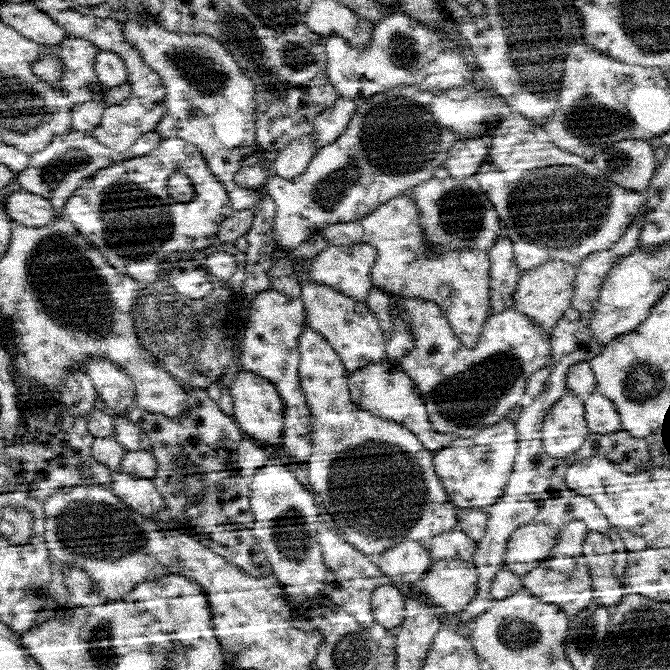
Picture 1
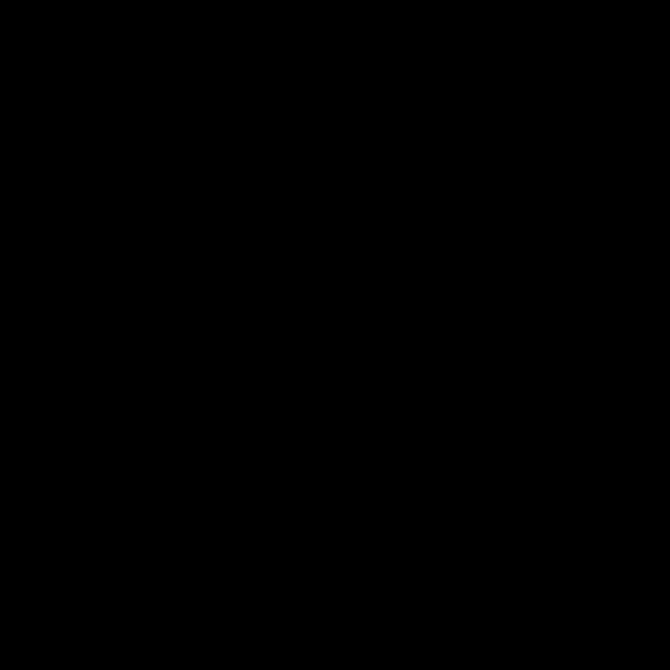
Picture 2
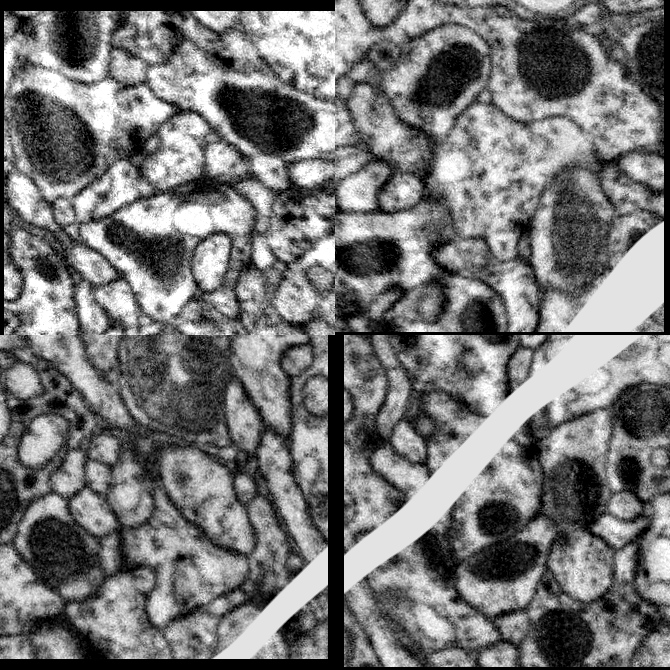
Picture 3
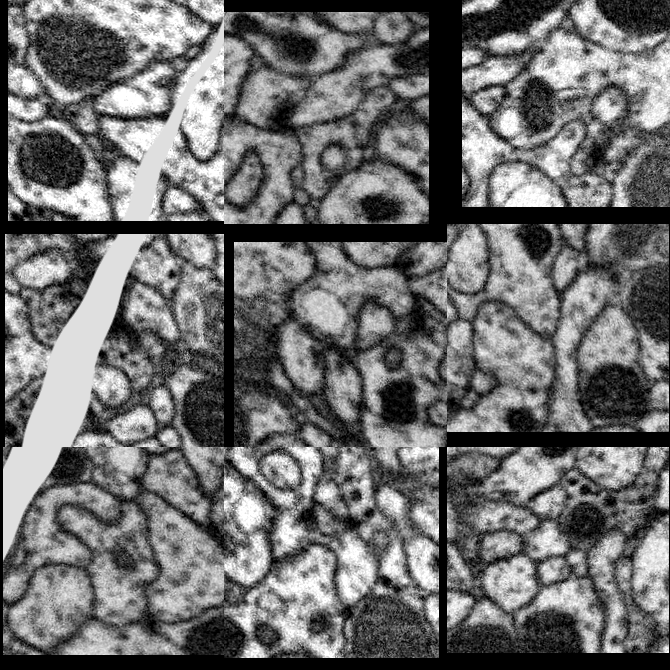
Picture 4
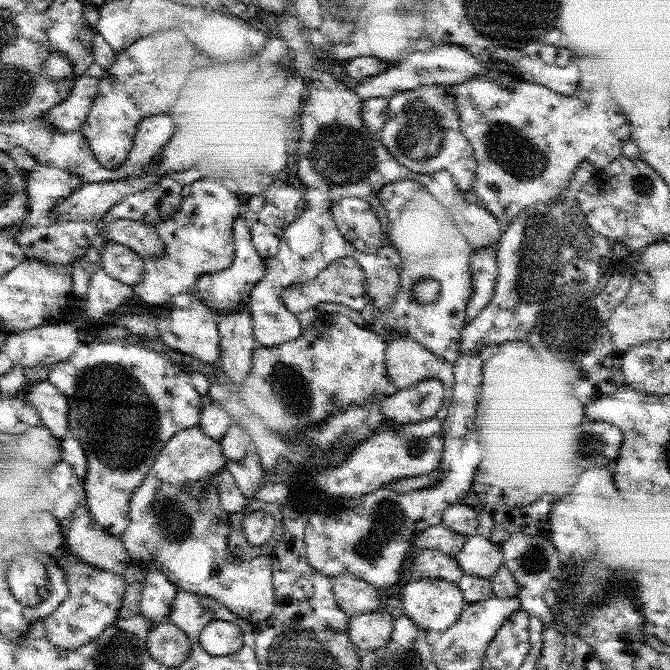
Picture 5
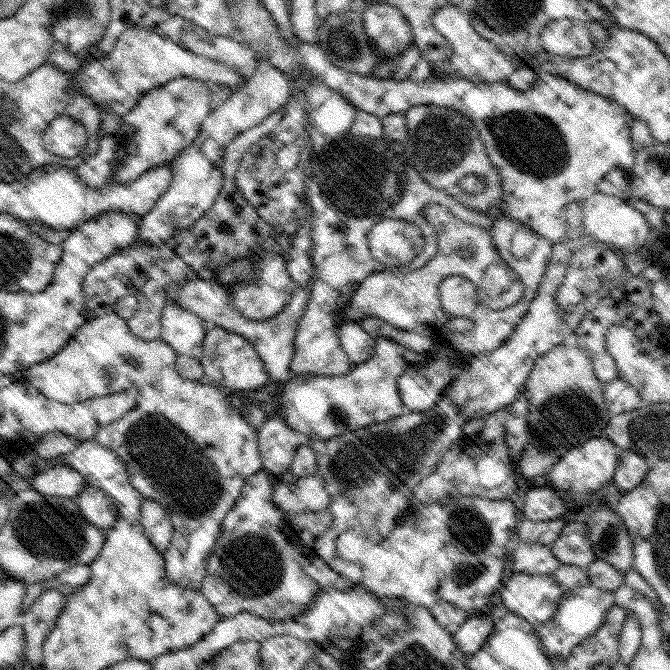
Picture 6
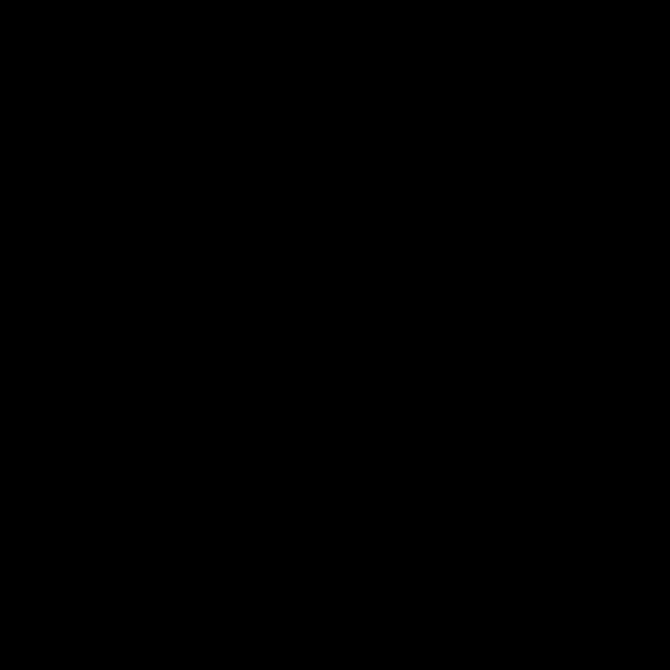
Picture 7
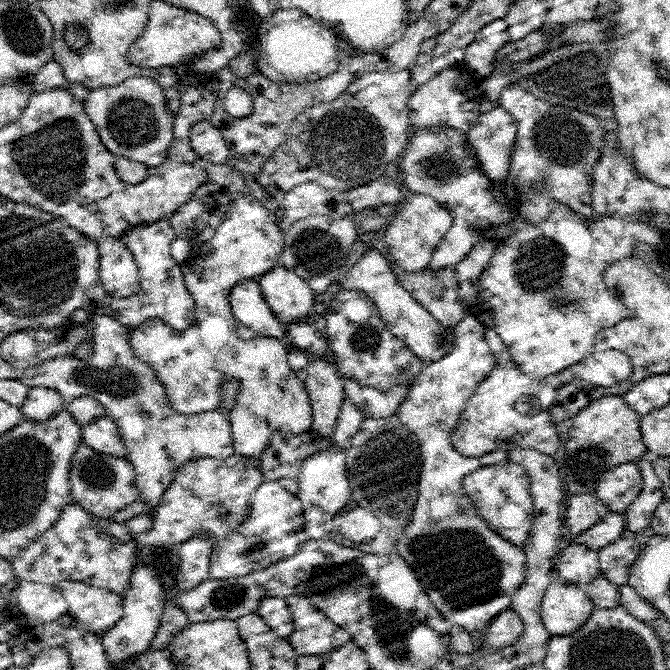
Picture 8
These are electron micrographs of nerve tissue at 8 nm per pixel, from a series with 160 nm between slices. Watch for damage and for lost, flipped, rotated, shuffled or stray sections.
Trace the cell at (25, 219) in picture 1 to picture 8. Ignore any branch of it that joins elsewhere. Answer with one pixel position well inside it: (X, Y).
(247, 303)

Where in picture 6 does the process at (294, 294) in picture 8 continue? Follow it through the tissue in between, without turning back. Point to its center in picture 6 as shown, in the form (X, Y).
(228, 359)

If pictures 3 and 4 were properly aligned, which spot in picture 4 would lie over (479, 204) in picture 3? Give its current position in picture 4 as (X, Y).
(560, 119)

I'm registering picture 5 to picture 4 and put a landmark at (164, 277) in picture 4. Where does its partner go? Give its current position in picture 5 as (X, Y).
(72, 280)

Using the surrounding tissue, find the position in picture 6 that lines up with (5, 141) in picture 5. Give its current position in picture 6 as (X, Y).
(29, 216)

